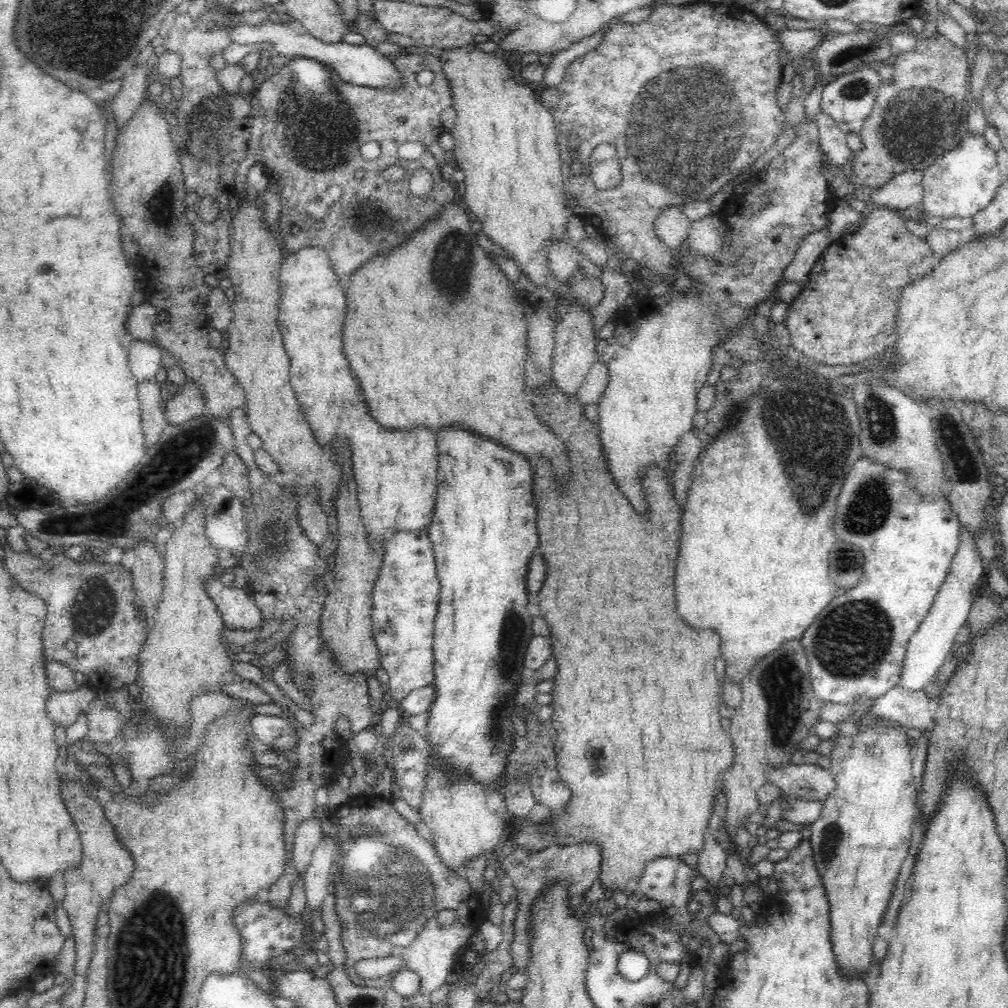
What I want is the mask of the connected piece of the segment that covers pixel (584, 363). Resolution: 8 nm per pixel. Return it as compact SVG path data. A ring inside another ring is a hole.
M572 305L569 311L557 320L555 326L555 349L552 358L552 382L558 391L566 393L566 395L577 396L578 389L584 382L592 363L596 358L596 343L598 339L594 339L594 331L592 331L592 323L590 323L590 309L582 309L578 305Z

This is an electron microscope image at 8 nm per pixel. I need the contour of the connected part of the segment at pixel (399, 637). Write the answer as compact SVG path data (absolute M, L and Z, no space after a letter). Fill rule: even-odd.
M400 532L384 542L385 552L382 566L373 586L370 612L372 639L378 649L380 666L389 676L391 703L396 704L416 688L432 685L433 682L433 630L440 597L440 581L436 574L436 563L432 553L429 534Z

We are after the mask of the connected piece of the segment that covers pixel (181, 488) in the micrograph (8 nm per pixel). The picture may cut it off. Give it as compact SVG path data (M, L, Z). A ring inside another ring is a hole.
M202 414L181 424L172 426L165 424L160 440L149 449L146 448L144 458L134 470L122 480L122 484L104 500L98 500L88 506L58 507L49 513L36 509L19 510L17 520L20 526L32 537L40 539L50 547L81 545L87 541L99 541L105 547L116 546L122 552L133 551L140 542L156 542L158 534L165 530L166 519L162 506L172 495L187 492L202 486L212 471L222 466L228 453L234 451L234 437L229 423L220 421L208 414Z

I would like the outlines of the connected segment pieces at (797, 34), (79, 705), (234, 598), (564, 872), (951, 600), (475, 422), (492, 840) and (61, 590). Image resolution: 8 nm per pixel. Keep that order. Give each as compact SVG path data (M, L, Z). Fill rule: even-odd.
M789 29L774 34L775 40L787 54L792 54L786 64L798 62L800 55L811 57L814 50L823 42L824 36L820 35L818 29Z
M84 685L70 692L51 690L46 698L46 712L56 728L62 727L66 730L76 722L80 714L87 714L94 696L96 694L90 688L84 688Z
M216 575L204 582L204 588L220 611L226 626L252 630L262 624L262 611L254 605L250 592L226 585Z
M576 843L571 845L564 845L558 847L558 845L550 845L549 847L542 848L540 850L530 850L525 847L518 847L514 850L512 848L512 854L504 854L504 868L506 872L501 874L504 878L512 882L512 886L515 890L515 899L517 901L516 914L513 921L514 935L510 944L510 955L512 956L513 967L517 969L517 972L525 971L530 964L530 933L531 933L531 906L550 885L560 881L566 881L568 883L568 900L573 896L580 896L585 890L588 890L593 882L598 880L598 874L600 874L600 849L598 845L594 843Z
M961 528L961 543L954 557L950 572L942 583L941 591L932 604L926 618L922 620L918 630L910 637L907 651L900 672L900 687L916 692L923 691L927 684L936 676L946 656L952 650L956 634L967 622L969 610L975 601L972 592L978 580L985 576L986 565L982 561L980 552L976 549L976 539L971 536L967 528Z
M458 204L446 205L430 224L426 224L422 230L418 230L412 236L410 242L394 248L386 256L374 256L374 260L366 262L356 274L352 275L352 278L349 278L344 291L347 296L347 305L343 330L343 351L352 375L356 377L359 387L362 389L366 410L370 419L374 419L374 423L378 423L380 427L390 429L390 431L409 431L414 426L426 426L434 434L438 434L436 430L442 426L462 426L470 432L474 432L472 435L480 435L488 441L508 447L533 463L547 460L548 464L551 464L551 468L555 470L556 480L570 482L571 462L567 458L566 445L550 432L546 425L540 423L525 390L524 374L528 347L527 322L523 306L517 301L514 283L496 267L496 264L490 262L486 251L478 245L476 234L470 229L470 218L466 210L460 208Z
M429 757L427 768L427 781L425 793L422 795L422 804L419 808L419 814L422 822L427 825L431 833L431 846L434 846L436 854L439 856L440 862L444 863L448 869L454 871L454 875L464 875L466 866L481 856L489 857L488 854L496 854L496 849L502 848L500 840L504 839L503 819L500 815L495 815L488 810L488 802L486 801L486 791L480 783L474 783L472 779L458 779L453 785L446 785L446 771L442 771L438 767L438 763Z
M8 545L4 546L5 552L4 556L1 560L2 566L8 573L10 573L10 579L12 579L12 583L14 585L18 585L18 587L22 587L22 591L30 594L32 596L38 596L44 604L46 604L47 612L46 612L46 620L43 628L43 646L42 653L44 653L44 658L47 662L50 661L58 661L66 666L69 666L74 673L80 672L85 678L93 673L98 674L98 678L103 678L103 675L115 676L115 678L121 681L124 685L128 686L134 682L136 682L139 676L139 660L141 659L141 650L143 644L145 643L145 638L147 634L151 631L149 628L150 622L144 620L144 611L136 611L134 600L135 593L133 587L133 573L130 573L128 569L122 567L122 565L118 565L118 562L110 560L108 563L94 563L91 561L87 561L87 556L80 560L74 561L70 558L67 558L64 555L58 554L51 557L49 562L42 561L37 554L33 554L30 549L26 549L24 552L16 553L8 547ZM66 640L72 640L72 642L76 642L76 650L73 652L72 650L68 650L68 648L64 647L64 642Z

